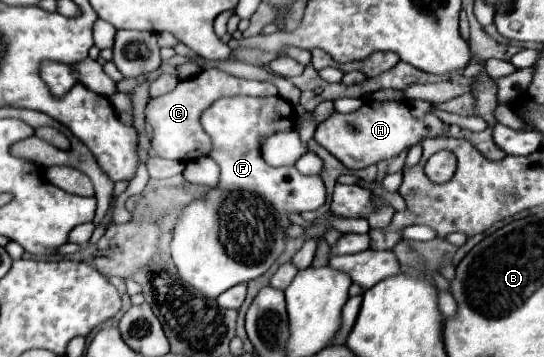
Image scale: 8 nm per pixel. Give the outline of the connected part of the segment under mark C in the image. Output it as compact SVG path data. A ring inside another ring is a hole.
M202 70L194 78L180 80L172 92L168 92L160 98L150 98L144 114L146 114L146 122L154 130L156 152L162 158L188 162L194 158L208 156L212 152L212 142L200 126L200 114L214 100L224 98L224 96L276 96L276 94L278 94L278 88L272 82L244 80L244 78L236 78L236 76L230 76L220 70ZM196 152L198 152L198 156L196 156Z

